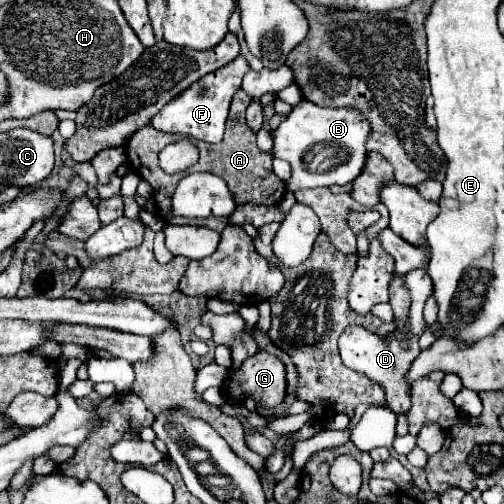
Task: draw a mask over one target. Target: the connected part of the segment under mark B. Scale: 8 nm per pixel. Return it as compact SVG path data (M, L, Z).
M301 101L273 131L273 157L291 165L289 191L305 187L329 187L351 183L365 165L365 139L369 123L355 109L323 109L311 101Z

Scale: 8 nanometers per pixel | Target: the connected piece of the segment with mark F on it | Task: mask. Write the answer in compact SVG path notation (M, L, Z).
M243 55L227 63L225 67L205 75L197 83L193 83L189 89L185 89L177 99L167 103L161 113L157 113L151 119L151 125L163 133L183 133L207 143L221 143L225 133L225 121L229 115L229 105L237 89L241 89L241 79L249 71L249 63Z

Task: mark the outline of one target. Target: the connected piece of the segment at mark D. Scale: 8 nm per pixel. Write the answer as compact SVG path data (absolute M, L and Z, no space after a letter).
M413 271L413 273L405 273L405 287L411 293L411 313L409 313L409 325L407 331L395 329L387 339L369 333L365 327L349 327L345 329L345 333L339 337L339 351L341 351L341 359L349 369L357 369L359 373L369 375L373 381L377 381L379 385L385 387L385 395L387 395L387 403L391 407L393 413L397 415L405 415L411 409L411 397L409 397L409 385L405 385L405 373L411 365L411 361L417 357L419 349L419 335L423 333L423 329L427 327L427 323L423 321L423 305L427 301L427 297L431 297L431 279L427 277L427 271Z

